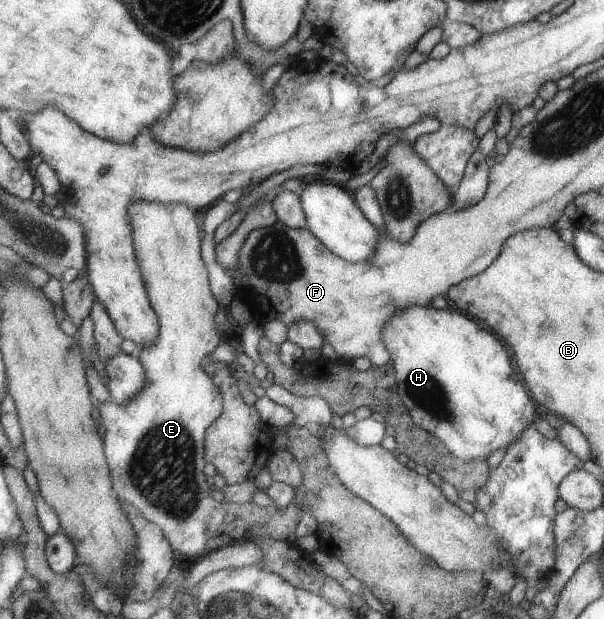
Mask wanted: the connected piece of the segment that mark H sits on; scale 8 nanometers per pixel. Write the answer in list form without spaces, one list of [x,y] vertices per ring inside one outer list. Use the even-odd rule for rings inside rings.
[[[431,304],[399,309],[383,325],[382,341],[396,372],[399,396],[412,419],[424,431],[440,438],[462,461],[476,461],[498,448],[507,450],[537,420],[537,402],[523,384],[521,374],[513,368],[501,340],[459,309],[435,309]]]

